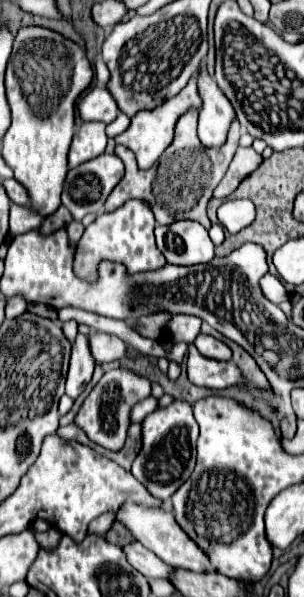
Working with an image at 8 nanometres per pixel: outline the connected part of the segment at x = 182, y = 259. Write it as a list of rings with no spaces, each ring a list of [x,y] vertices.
[[[174,221],[172,225],[156,225],[156,243],[172,265],[196,265],[214,259],[214,243],[208,231],[196,221]]]

